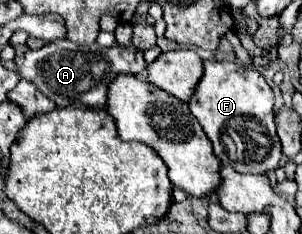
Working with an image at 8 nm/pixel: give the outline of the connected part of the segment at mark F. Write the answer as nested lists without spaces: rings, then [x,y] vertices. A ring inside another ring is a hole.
[[[204,61],[202,81],[198,81],[188,99],[188,107],[212,141],[214,153],[222,165],[232,165],[238,173],[268,173],[280,167],[282,147],[274,127],[274,93],[260,71],[230,61]],[[238,137],[242,139],[240,143],[236,143]],[[248,141],[256,145],[256,151],[250,153],[244,149],[242,157],[242,143],[248,147]]]

